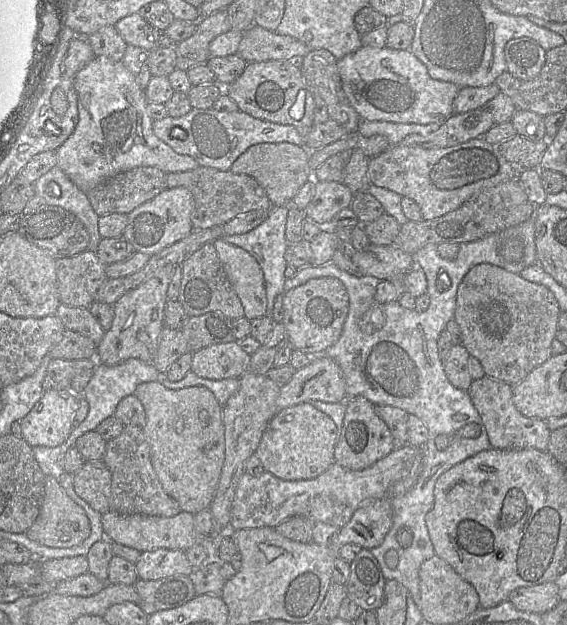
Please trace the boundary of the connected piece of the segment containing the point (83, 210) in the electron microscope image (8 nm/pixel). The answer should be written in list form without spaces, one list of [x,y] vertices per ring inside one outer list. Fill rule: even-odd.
[[[58,166],[50,169],[35,182],[34,191],[36,196],[45,200],[46,205],[58,206],[76,215],[89,234],[88,249],[97,251],[102,238],[98,230],[99,216],[92,208],[86,193],[80,190]],[[49,181],[60,185],[61,196],[55,197],[48,194]]]

